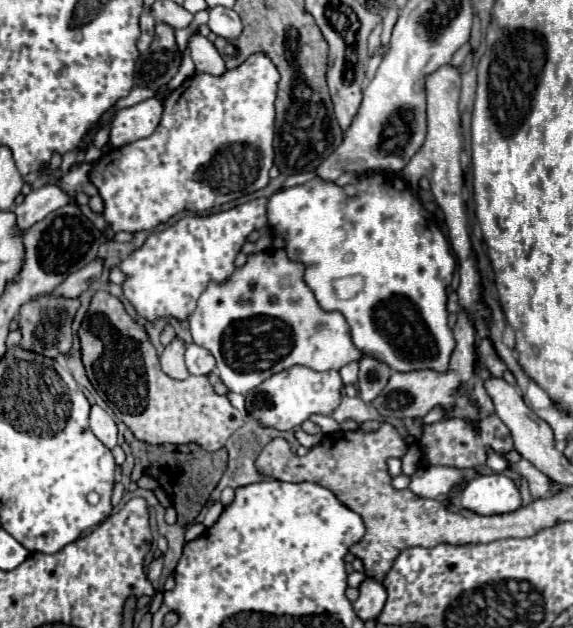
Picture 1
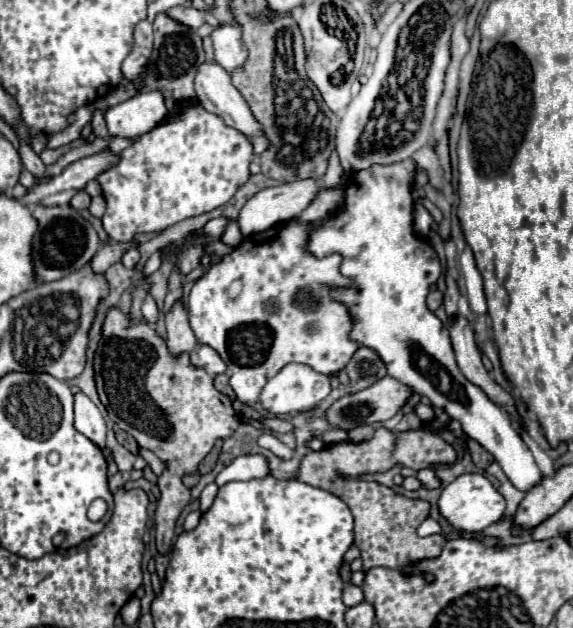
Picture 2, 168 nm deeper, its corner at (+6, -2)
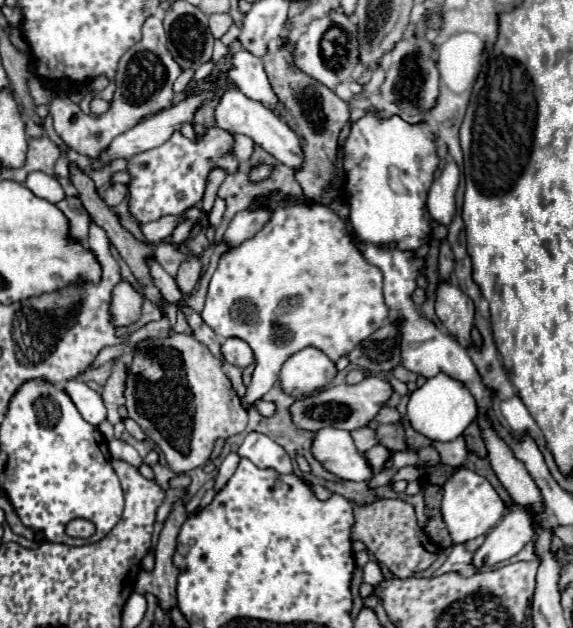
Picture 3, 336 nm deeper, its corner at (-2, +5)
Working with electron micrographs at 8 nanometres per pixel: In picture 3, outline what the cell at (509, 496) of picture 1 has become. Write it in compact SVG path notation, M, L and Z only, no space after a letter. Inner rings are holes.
M458 468L442 486L444 496L442 496L442 518L448 526L448 532L452 536L452 542L468 542L484 532L488 532L492 526L496 526L502 516L504 516L504 502L494 490L494 486L484 478L478 476L476 472L468 468Z

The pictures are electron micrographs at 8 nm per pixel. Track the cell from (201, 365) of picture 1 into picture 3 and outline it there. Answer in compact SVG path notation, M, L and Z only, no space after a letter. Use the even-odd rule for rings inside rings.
M228 338L220 346L220 352L222 352L222 360L224 362L228 362L232 366L238 366L238 368L246 368L246 366L250 366L254 362L252 350L240 338Z

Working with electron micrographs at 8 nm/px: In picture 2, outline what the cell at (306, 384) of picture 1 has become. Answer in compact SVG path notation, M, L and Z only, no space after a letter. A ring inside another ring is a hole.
M288 363L266 383L260 401L272 415L298 413L312 409L330 393L330 389L328 375L312 371L312 367L304 363Z

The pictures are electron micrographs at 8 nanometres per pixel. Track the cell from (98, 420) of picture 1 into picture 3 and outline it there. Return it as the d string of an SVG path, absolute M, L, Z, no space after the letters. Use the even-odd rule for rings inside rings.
M70 380L64 390L72 396L72 402L76 404L78 412L82 414L82 418L94 426L100 426L102 422L106 422L106 416L108 416L108 410L104 406L104 400L102 396L88 388L86 382L82 380Z

